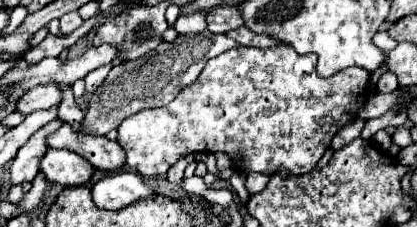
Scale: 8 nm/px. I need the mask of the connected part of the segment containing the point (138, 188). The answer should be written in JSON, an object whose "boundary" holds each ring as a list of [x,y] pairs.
{"boundary":[[[131,171],[107,175],[93,185],[93,201],[101,209],[125,209],[125,205],[133,205],[133,201],[155,195],[155,189]]]}

